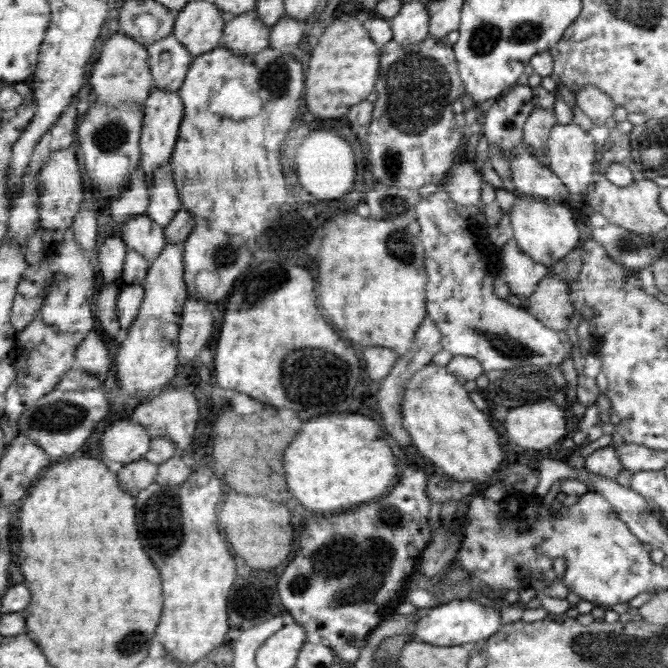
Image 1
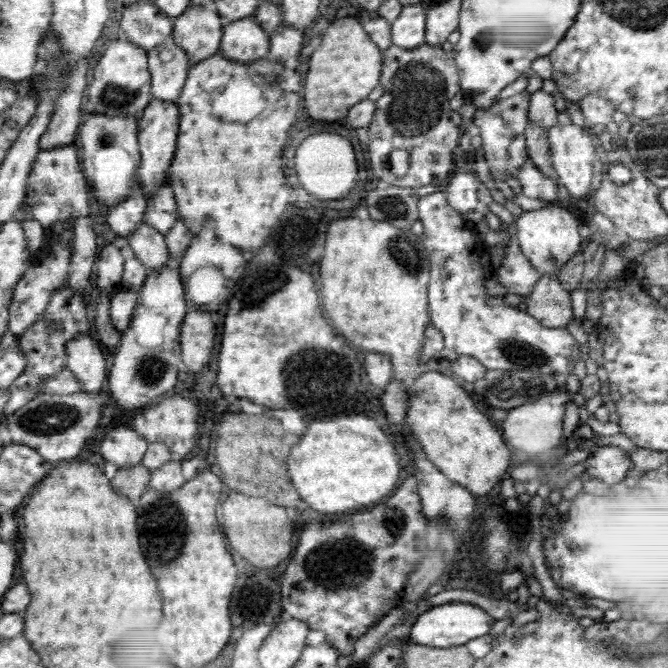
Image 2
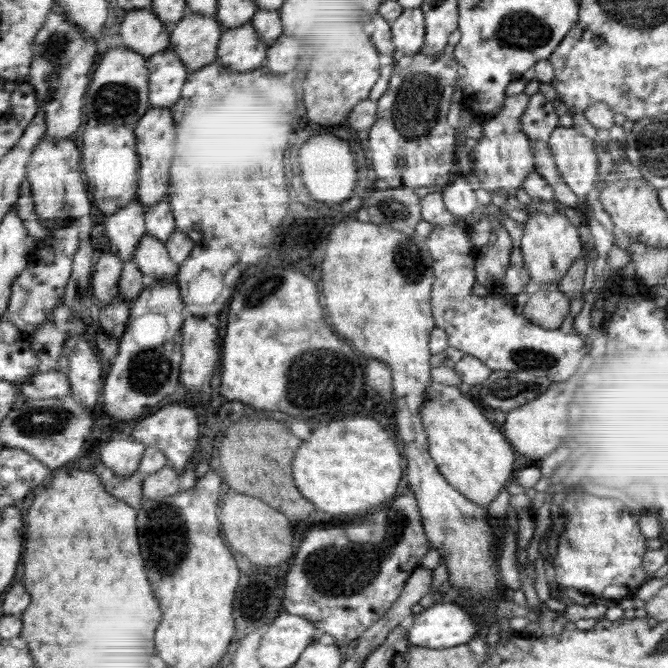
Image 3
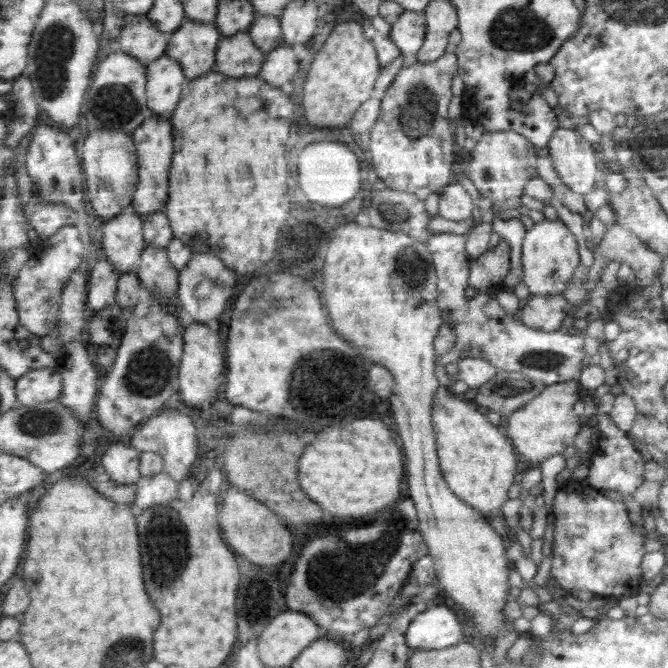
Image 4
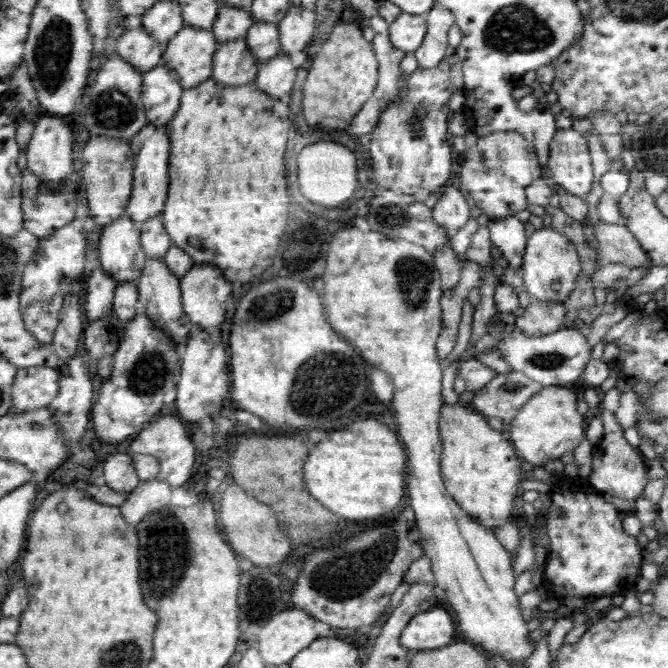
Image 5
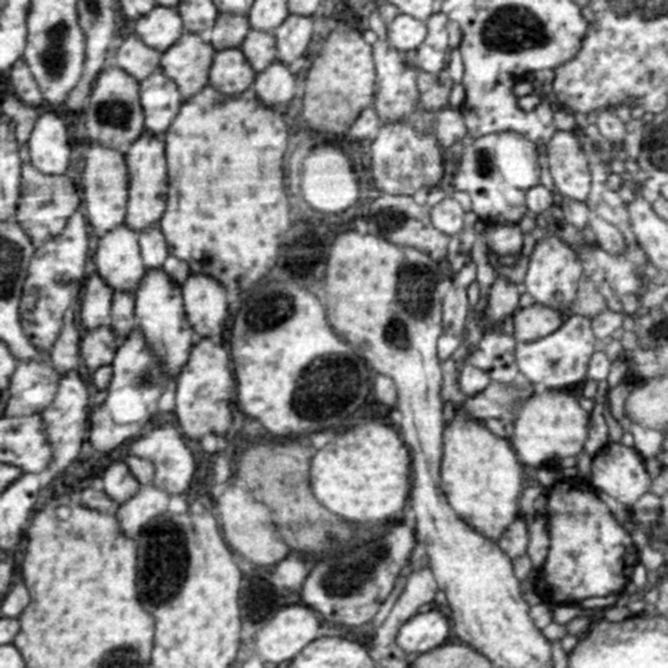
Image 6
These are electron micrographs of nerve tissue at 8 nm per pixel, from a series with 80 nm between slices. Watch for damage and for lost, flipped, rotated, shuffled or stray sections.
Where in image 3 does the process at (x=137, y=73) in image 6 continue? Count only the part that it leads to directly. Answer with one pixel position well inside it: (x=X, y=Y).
(x=143, y=31)

